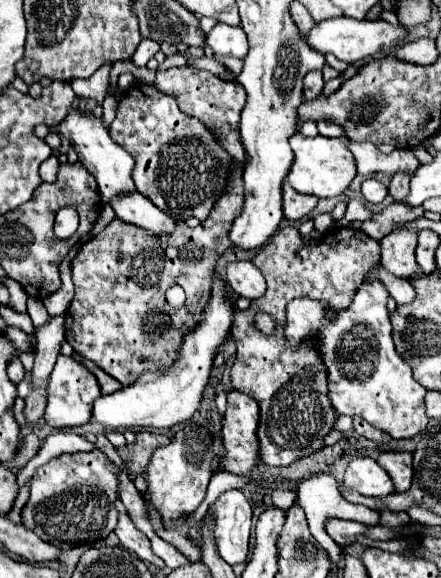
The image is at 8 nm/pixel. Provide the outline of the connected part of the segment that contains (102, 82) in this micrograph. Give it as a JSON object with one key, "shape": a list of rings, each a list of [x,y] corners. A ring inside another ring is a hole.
{"shape":[[[105,63],[89,79],[73,79],[71,87],[79,97],[93,97],[101,105],[109,89],[109,73],[111,73],[111,63]]]}

